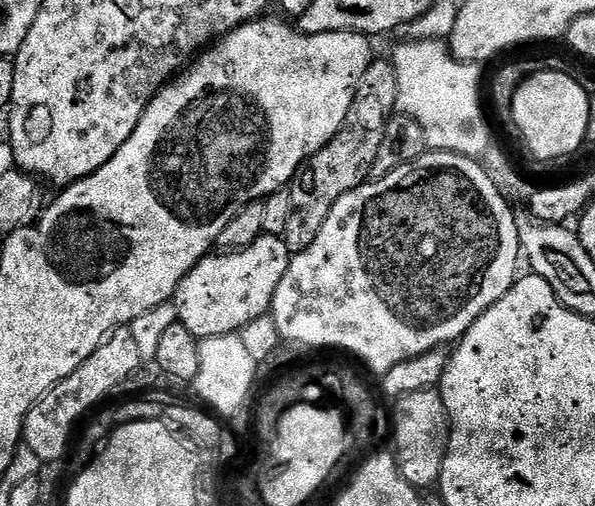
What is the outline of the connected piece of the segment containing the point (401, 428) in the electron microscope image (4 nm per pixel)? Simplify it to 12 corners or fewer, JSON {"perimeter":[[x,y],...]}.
{"perimeter":[[440,390],[396,400],[393,447],[413,487],[436,488],[449,448]]}

